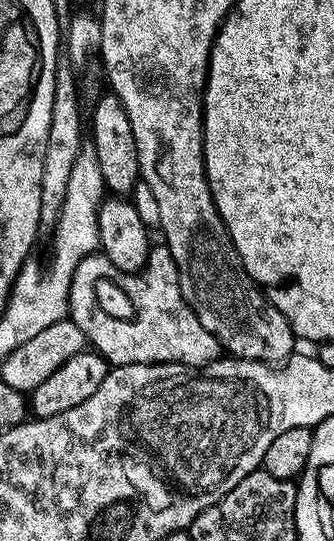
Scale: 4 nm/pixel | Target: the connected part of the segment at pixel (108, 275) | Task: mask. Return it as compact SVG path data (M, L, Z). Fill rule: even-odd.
M167 245L153 246L146 265L135 275L119 271L102 253L93 253L78 261L78 269L70 281L68 318L82 329L85 340L112 367L135 363L181 363L187 367L203 368L221 358L222 348L214 333L198 321L190 305L182 297L178 265ZM100 279L109 279L124 290L136 310L136 319L115 319L100 304L96 286Z

